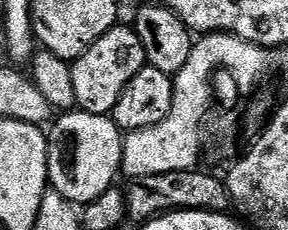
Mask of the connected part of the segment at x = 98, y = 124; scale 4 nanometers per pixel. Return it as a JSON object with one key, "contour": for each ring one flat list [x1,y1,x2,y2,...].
{"contour":[[74,109,64,112,52,127,53,132,50,130,47,135,49,187,74,205,90,203,99,193,107,193,121,175,123,132,117,122,109,115]]}

